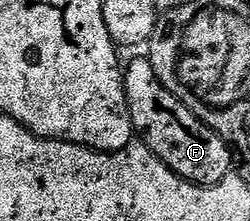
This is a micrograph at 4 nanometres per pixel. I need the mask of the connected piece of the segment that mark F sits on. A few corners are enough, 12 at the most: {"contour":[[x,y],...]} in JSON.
{"contour":[[149,56],[122,78],[135,134],[196,185],[231,176],[224,139],[162,86]]}

